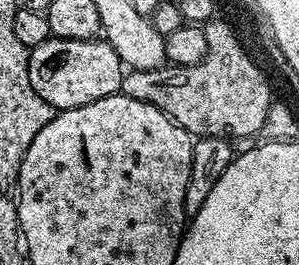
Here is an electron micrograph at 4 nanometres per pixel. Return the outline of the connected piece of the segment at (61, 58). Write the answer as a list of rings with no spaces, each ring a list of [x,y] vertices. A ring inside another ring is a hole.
[[[50,38],[30,49],[27,57],[29,82],[53,110],[89,106],[101,98],[119,92],[125,65],[105,38],[93,40],[57,40]]]

